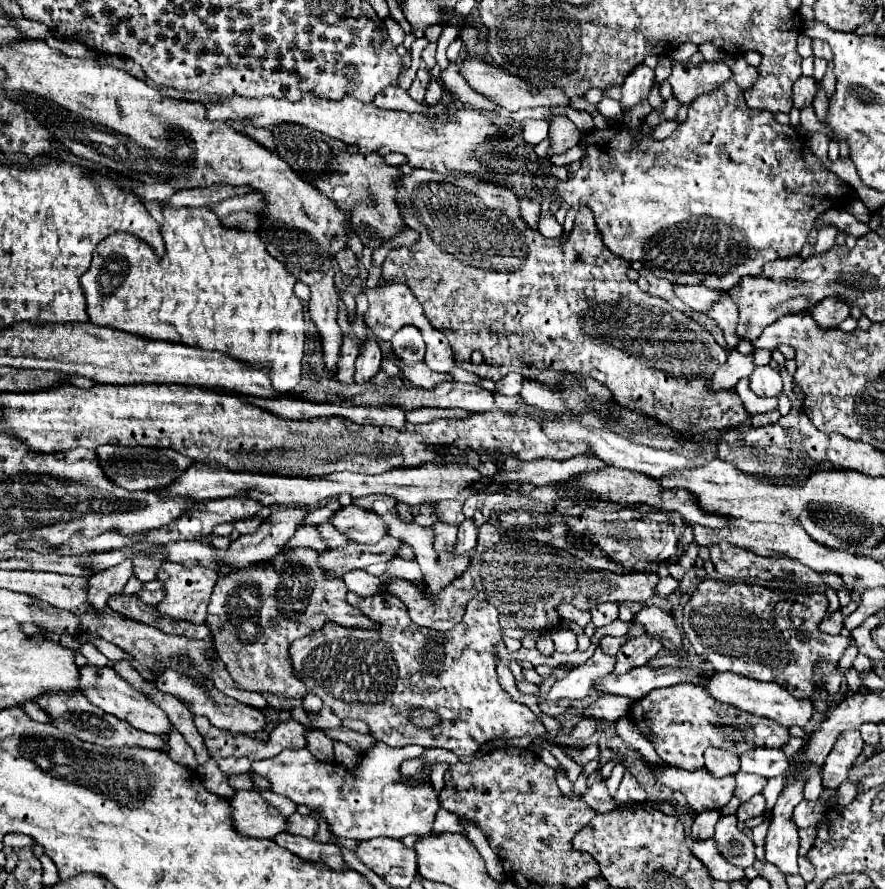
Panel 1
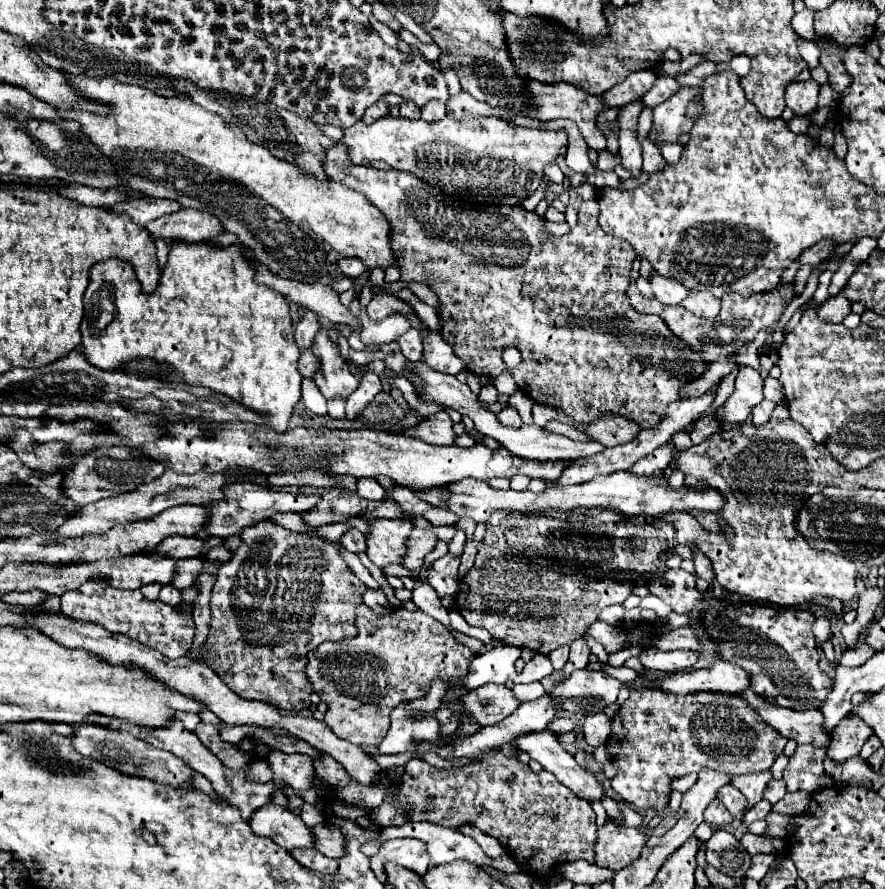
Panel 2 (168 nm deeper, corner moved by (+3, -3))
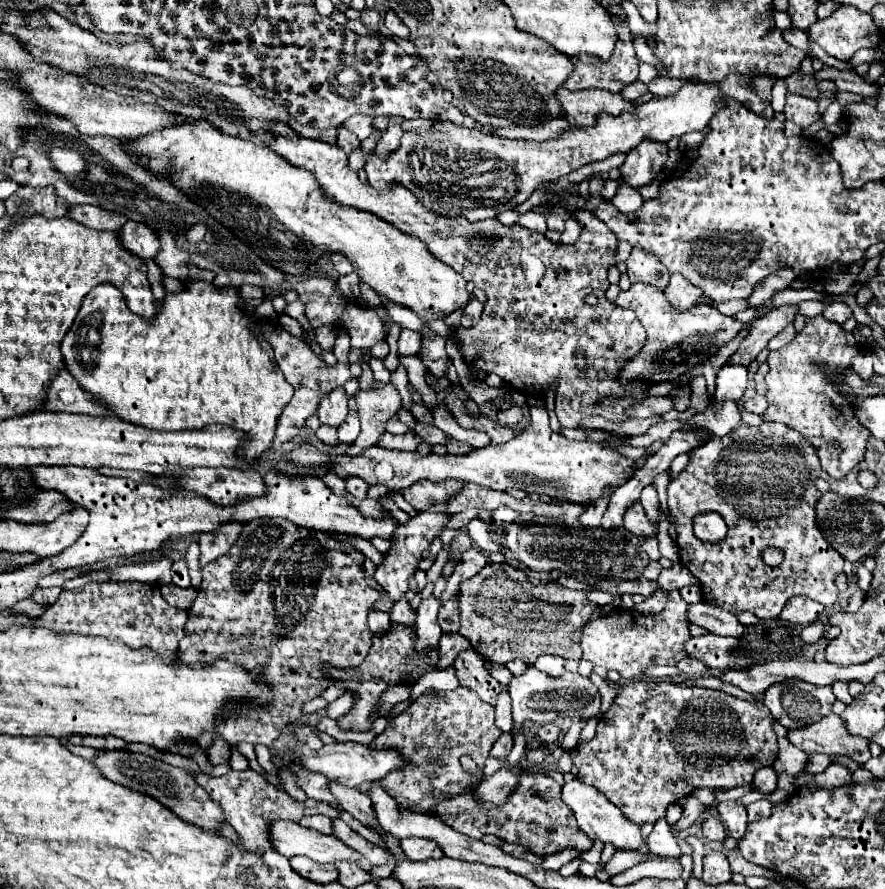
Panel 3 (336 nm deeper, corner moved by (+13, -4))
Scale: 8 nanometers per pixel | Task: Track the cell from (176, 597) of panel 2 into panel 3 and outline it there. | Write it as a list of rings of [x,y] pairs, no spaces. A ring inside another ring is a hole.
[[[162,585],[160,587],[162,591],[162,597],[174,605],[174,607],[182,607],[182,609],[188,609],[192,605],[192,601],[196,599],[196,589],[188,587],[188,589],[182,589],[178,585]]]

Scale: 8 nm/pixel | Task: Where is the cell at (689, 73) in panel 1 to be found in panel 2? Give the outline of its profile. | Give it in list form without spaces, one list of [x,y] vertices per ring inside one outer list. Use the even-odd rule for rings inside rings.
[[[682,86],[670,100],[654,108],[654,124],[648,132],[648,138],[658,146],[662,142],[676,142],[680,134],[692,130],[694,120],[686,118],[686,106],[690,100],[698,98],[700,88]]]

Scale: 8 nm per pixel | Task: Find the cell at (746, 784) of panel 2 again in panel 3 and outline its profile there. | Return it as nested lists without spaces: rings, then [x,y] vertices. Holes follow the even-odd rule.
[[[726,801],[726,803],[718,805],[718,813],[720,813],[724,825],[728,827],[730,835],[740,839],[746,829],[746,807],[740,805],[738,801]]]

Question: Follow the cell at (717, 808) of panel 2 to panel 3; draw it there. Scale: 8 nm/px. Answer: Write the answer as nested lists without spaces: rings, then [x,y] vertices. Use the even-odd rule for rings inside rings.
[[[720,817],[706,819],[700,829],[702,829],[702,835],[710,841],[724,841],[724,837],[726,837],[726,831],[724,831],[724,825],[722,825]]]

